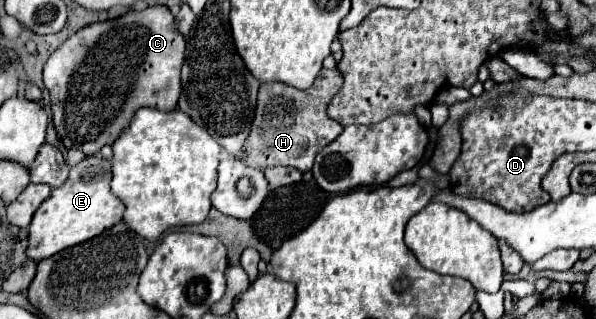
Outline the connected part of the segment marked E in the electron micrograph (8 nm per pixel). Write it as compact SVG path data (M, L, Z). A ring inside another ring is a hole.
M99 155L85 157L81 163L71 167L67 181L61 187L53 189L51 197L35 211L29 225L29 245L25 255L33 261L41 261L67 247L89 241L121 221L125 205L111 193L109 181L111 163Z

